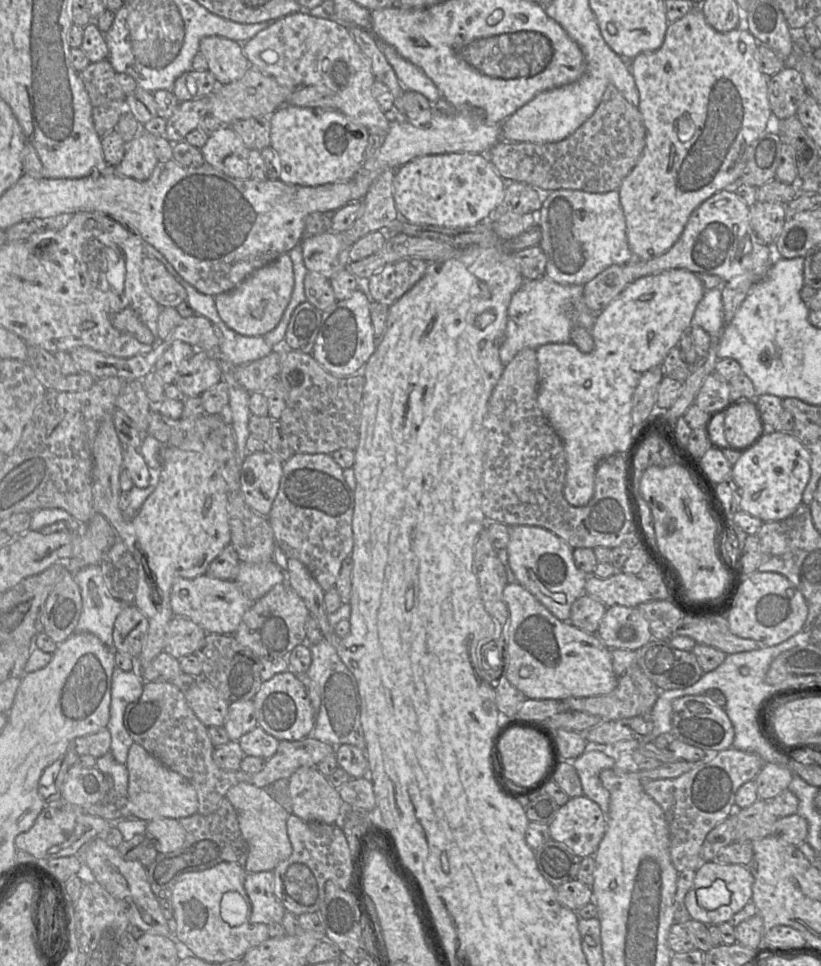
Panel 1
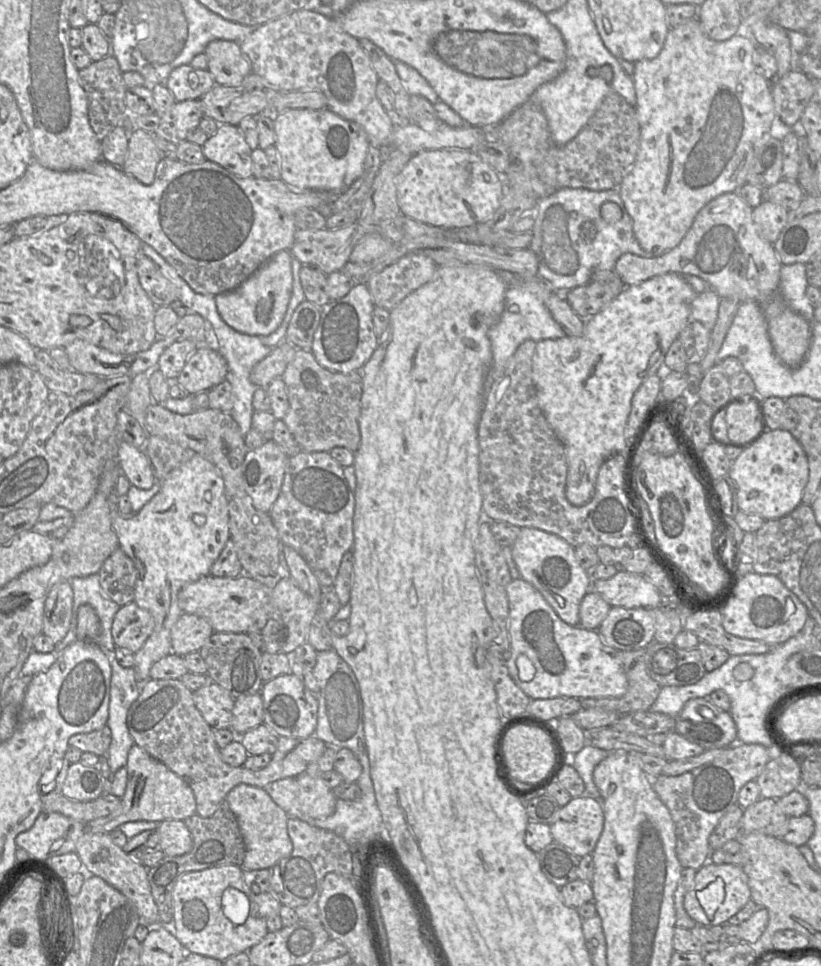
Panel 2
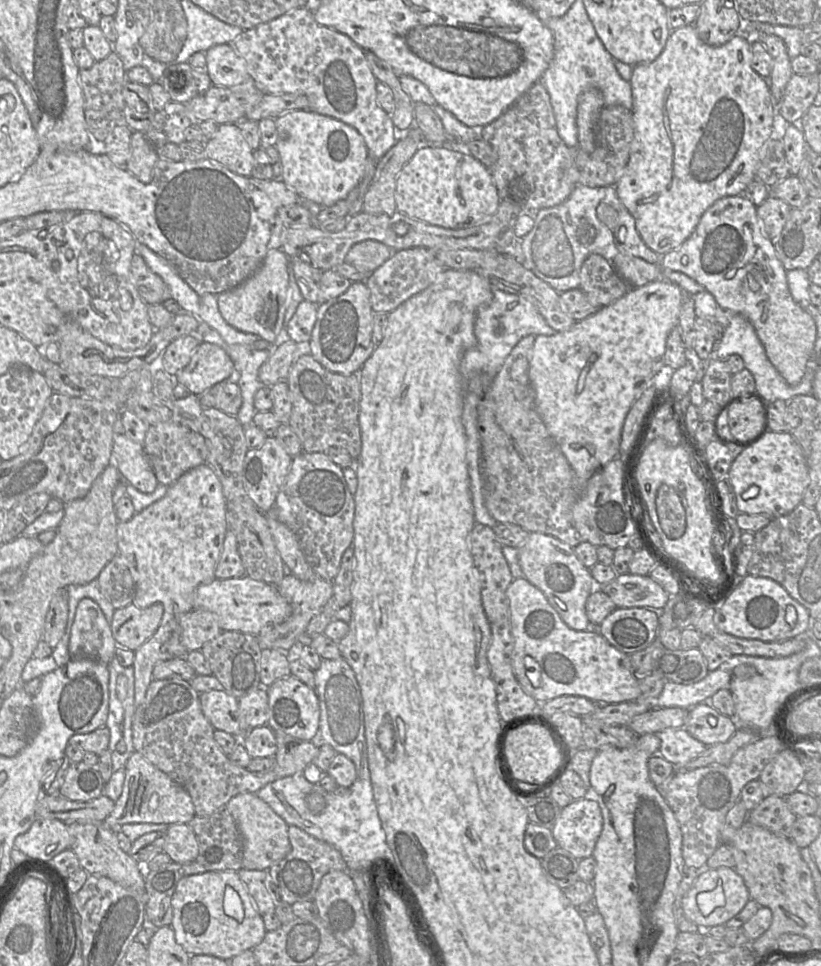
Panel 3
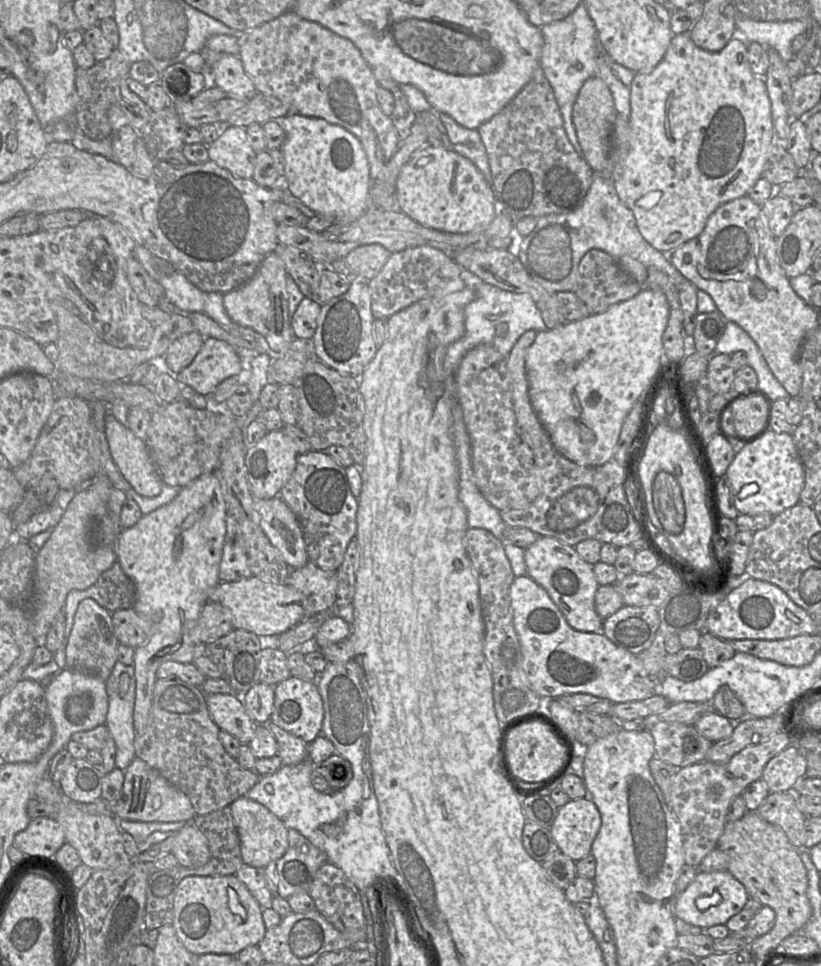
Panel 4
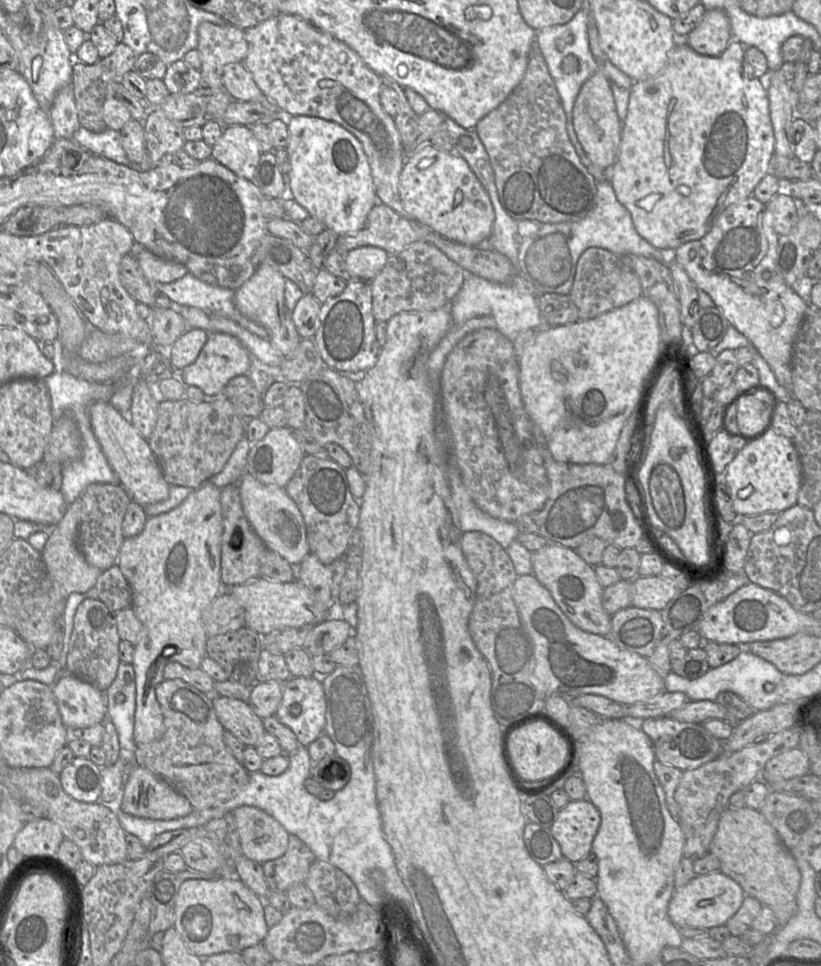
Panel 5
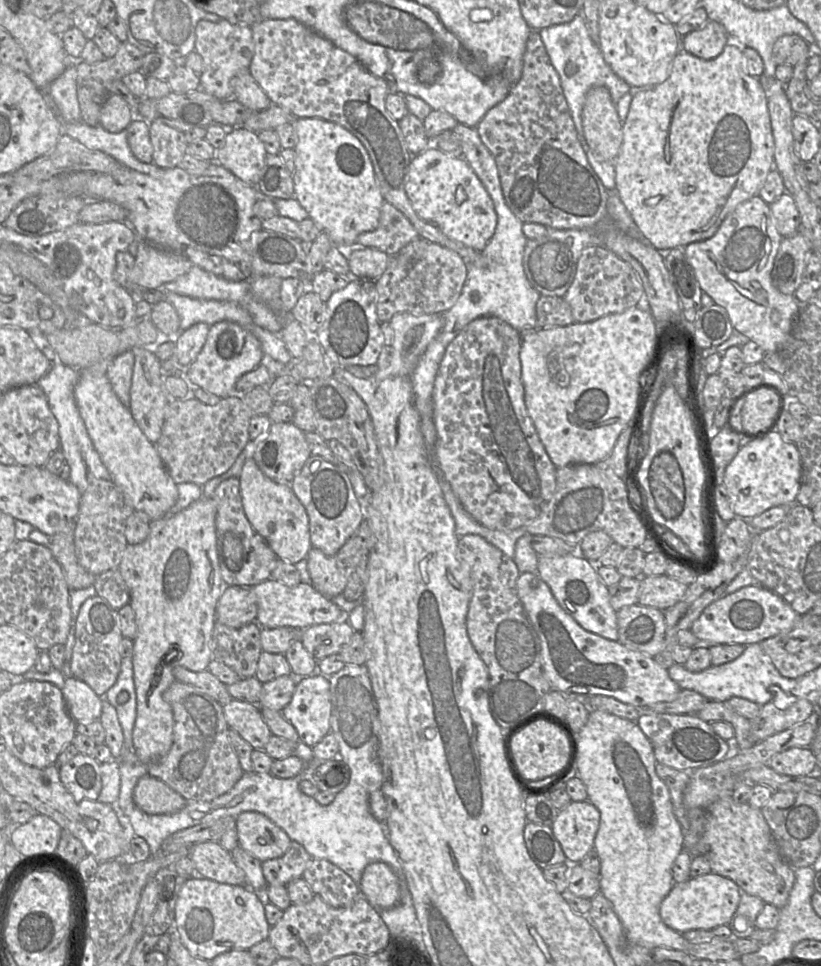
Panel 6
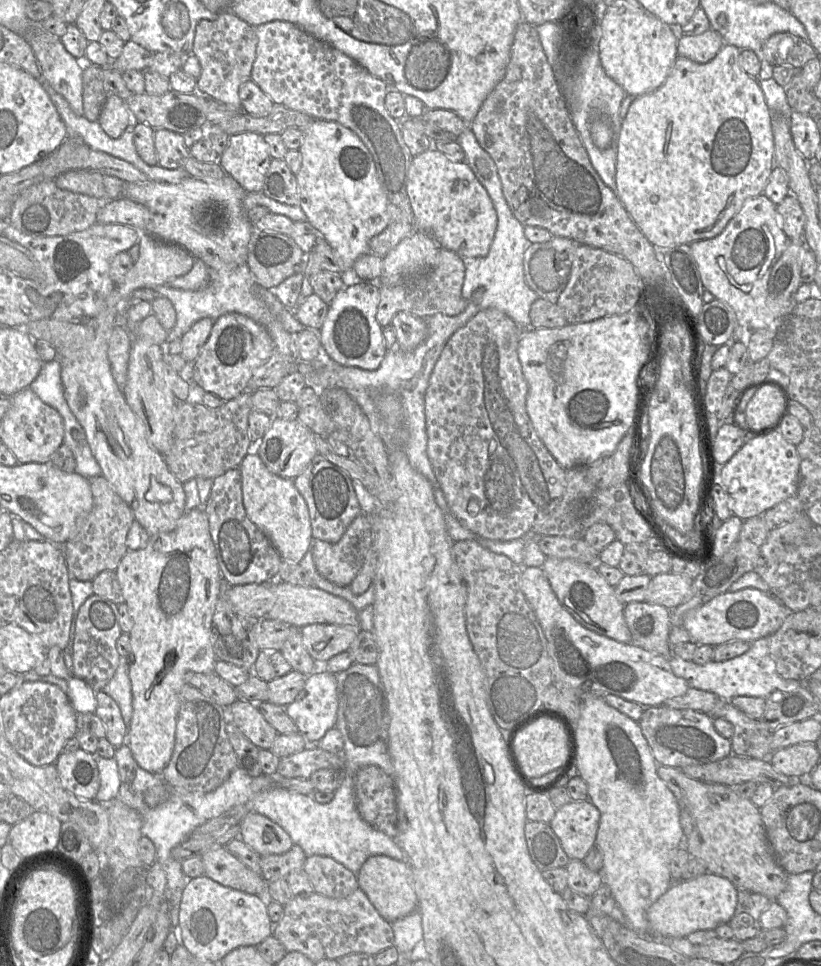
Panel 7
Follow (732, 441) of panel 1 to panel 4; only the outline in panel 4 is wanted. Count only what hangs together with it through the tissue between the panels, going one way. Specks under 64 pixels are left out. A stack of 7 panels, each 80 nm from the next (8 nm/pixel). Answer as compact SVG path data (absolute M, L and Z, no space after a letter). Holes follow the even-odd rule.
M752 395L737 399L731 409L730 420L736 437L748 441L762 431L767 404L761 396Z

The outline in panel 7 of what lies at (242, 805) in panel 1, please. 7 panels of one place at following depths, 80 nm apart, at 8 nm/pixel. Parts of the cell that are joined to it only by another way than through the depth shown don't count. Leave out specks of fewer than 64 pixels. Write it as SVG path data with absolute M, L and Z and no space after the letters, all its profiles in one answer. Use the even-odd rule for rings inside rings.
M249 812L239 825L239 838L260 856L284 854L294 844L277 823L257 812Z

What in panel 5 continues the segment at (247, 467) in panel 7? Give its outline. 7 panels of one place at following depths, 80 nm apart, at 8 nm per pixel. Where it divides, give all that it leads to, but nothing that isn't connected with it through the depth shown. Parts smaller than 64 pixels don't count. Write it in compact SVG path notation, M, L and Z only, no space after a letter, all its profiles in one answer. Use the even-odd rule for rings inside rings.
M248 472L243 474L238 485L244 514L266 547L291 565L301 563L310 553L306 526L299 508L285 487L265 485Z

